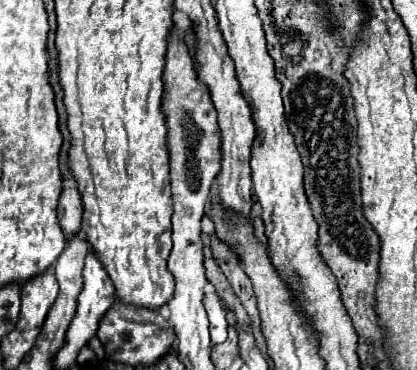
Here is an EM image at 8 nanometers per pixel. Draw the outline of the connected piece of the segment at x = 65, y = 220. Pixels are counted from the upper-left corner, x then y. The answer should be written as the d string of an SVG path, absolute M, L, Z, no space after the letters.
M64 188L58 202L58 220L66 238L72 238L80 232L80 218L82 218L82 200L76 188Z

